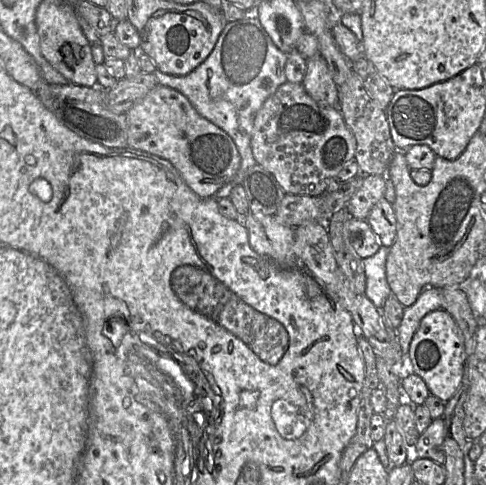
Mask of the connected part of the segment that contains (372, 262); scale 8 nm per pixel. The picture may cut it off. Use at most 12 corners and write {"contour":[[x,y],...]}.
{"contour":[[389,248],[362,259],[365,295],[378,309],[393,294],[386,279]]}

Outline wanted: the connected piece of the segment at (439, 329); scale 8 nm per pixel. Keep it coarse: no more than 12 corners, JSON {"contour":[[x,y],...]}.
{"contour":[[443,309],[424,316],[408,355],[448,402],[465,370],[464,337]]}

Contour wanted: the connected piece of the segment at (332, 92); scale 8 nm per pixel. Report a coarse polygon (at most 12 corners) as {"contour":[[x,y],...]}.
{"contour":[[320,54],[307,58],[302,84],[319,104],[338,107],[338,86]]}

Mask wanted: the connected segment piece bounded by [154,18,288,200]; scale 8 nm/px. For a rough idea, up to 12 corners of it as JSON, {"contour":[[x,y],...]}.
{"contour":[[258,18],[226,23],[187,75],[155,71],[257,164],[254,117],[287,81],[288,54]]}

